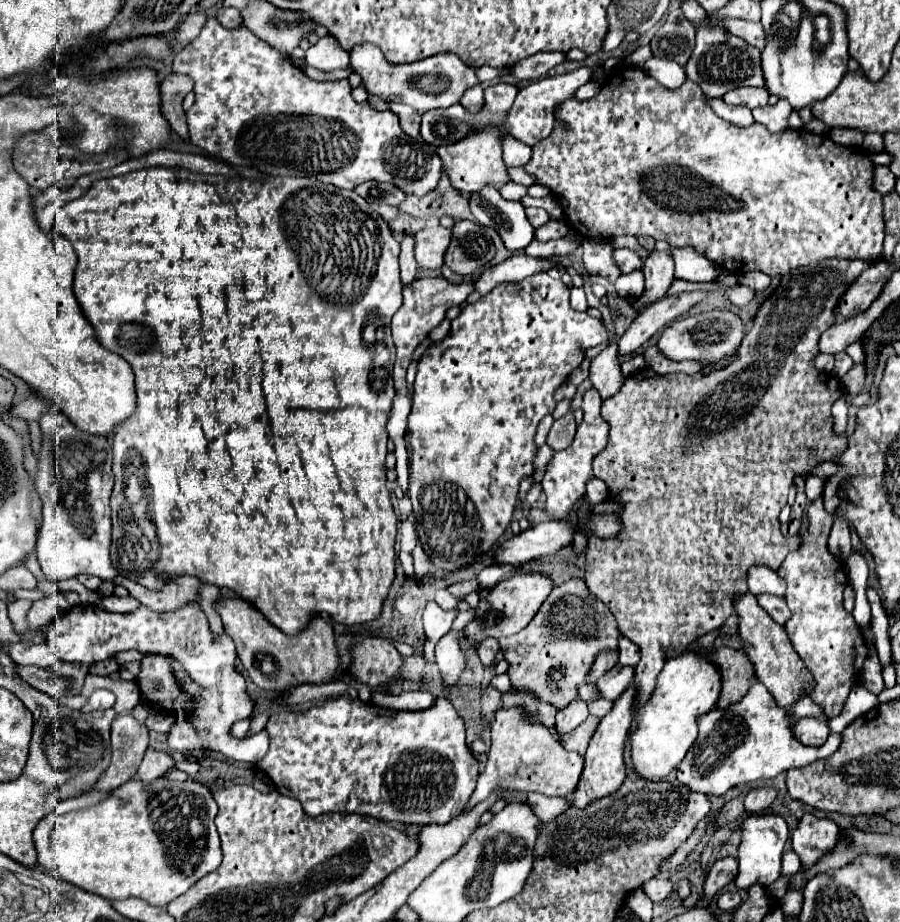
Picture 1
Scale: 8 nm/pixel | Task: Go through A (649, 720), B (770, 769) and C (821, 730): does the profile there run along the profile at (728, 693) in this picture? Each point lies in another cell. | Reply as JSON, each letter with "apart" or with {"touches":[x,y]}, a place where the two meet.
{"A":{"touches":[720,676]},"B":{"touches":[737,700]},"C":"apart"}

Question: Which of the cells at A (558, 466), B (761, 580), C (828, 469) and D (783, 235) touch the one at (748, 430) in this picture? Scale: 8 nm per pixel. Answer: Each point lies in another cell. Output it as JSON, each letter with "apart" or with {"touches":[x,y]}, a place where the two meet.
{"A":{"touches":[608,438]},"B":{"touches":[755,566]},"C":{"touches":[819,464]},"D":{"touches":[849,258]}}

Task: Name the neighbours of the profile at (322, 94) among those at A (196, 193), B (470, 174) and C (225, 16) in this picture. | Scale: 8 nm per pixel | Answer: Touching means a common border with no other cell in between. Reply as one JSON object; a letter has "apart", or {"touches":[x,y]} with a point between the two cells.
{"A":{"touches":[315,179]},"B":{"touches":[439,159]},"C":{"touches":[222,24]}}

